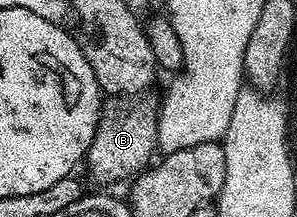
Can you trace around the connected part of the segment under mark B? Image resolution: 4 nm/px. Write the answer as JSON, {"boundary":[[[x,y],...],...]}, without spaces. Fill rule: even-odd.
{"boundary":[[[125,93],[120,97],[109,97],[104,100],[101,119],[97,122],[97,132],[87,156],[89,175],[95,182],[117,183],[120,179],[128,180],[150,166],[154,158],[153,151],[155,152],[157,147],[159,107],[156,102],[152,103],[145,98],[149,97],[134,97]]]}

